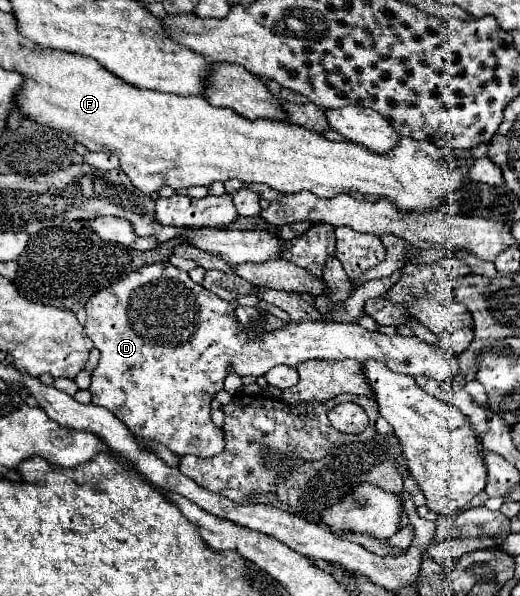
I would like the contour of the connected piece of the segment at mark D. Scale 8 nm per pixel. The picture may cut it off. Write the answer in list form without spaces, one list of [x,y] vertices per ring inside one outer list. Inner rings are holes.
[[[147,263],[137,271],[129,273],[121,281],[101,289],[93,295],[87,305],[87,321],[85,333],[93,341],[93,347],[99,349],[101,359],[91,377],[91,403],[109,409],[125,427],[143,439],[155,439],[169,447],[175,455],[197,455],[197,457],[213,457],[223,451],[225,439],[223,431],[213,425],[209,411],[211,401],[217,391],[223,389],[223,381],[229,373],[245,375],[265,375],[275,365],[297,367],[309,359],[355,359],[355,361],[381,361],[395,373],[411,375],[411,377],[429,377],[435,381],[453,379],[459,373],[457,355],[445,353],[435,345],[427,345],[417,337],[401,337],[401,335],[381,335],[375,331],[367,331],[357,323],[335,323],[335,321],[303,321],[289,323],[281,331],[265,333],[261,337],[249,335],[235,317],[235,305],[223,301],[221,297],[207,291],[203,285],[191,281],[191,277],[173,267],[171,263]]]

